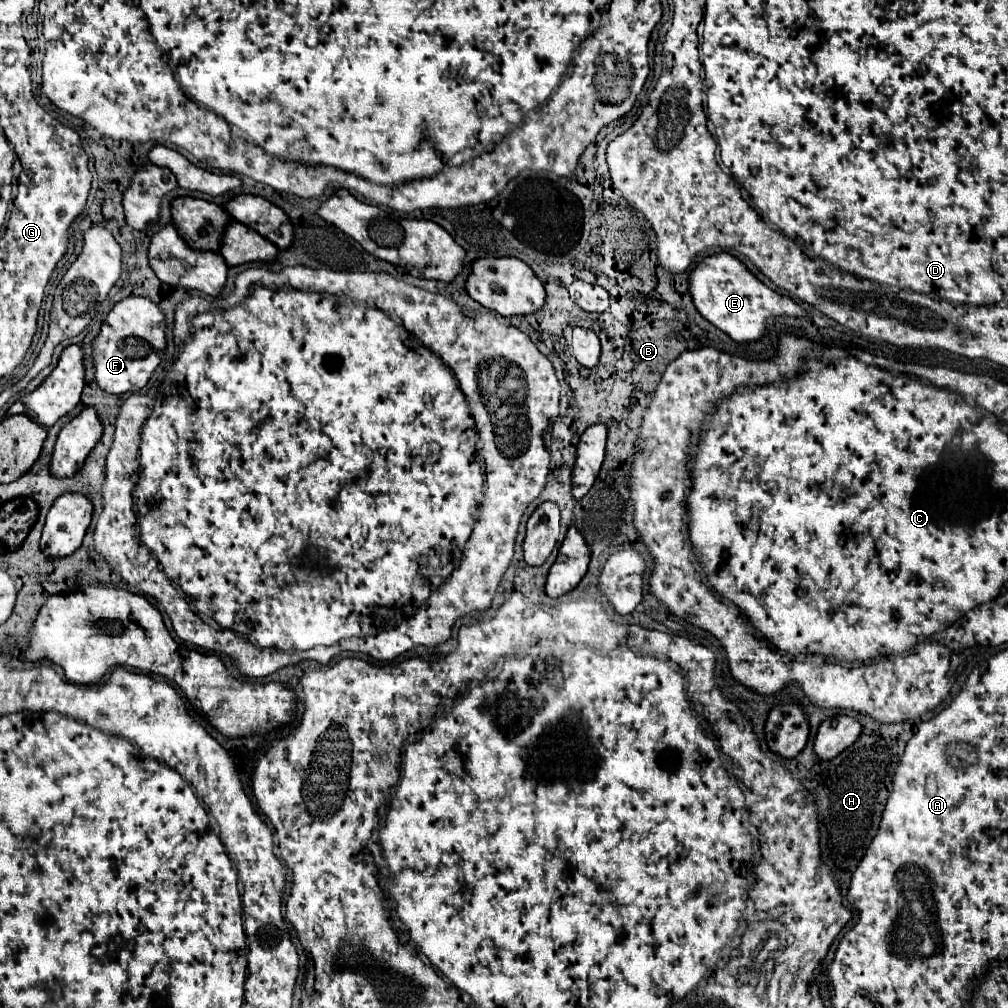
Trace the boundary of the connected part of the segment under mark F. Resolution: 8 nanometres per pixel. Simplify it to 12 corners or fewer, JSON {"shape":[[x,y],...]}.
{"shape":[[150,299],[118,301],[92,341],[94,379],[140,391],[166,347]]}

